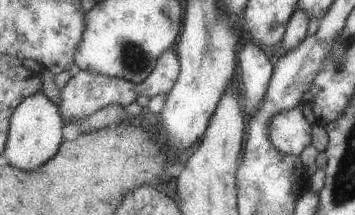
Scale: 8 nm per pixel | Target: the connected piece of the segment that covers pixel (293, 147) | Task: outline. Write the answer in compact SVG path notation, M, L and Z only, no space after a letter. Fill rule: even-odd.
M299 102L293 108L271 116L268 120L267 138L275 150L297 157L311 142L310 128L307 107Z

